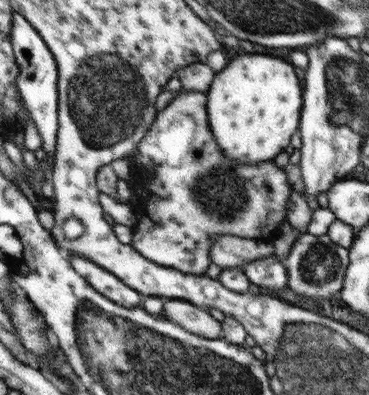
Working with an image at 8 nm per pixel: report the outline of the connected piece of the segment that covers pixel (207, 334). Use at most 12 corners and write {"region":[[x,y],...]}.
{"region":[[165,298],[164,318],[206,339],[223,329],[208,311]]}

